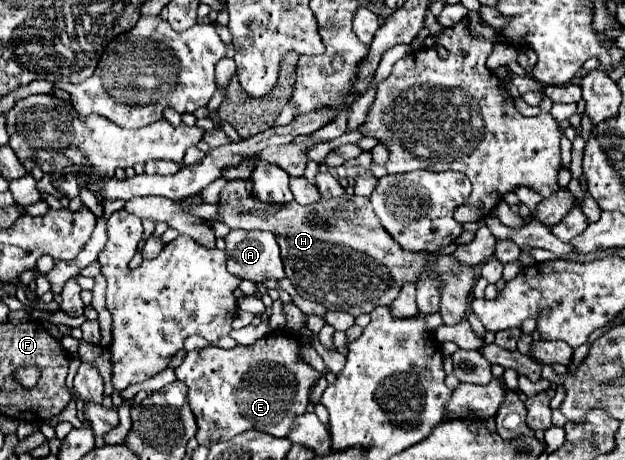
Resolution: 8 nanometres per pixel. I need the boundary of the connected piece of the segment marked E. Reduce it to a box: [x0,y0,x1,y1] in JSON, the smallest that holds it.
[176,332,322,444]

